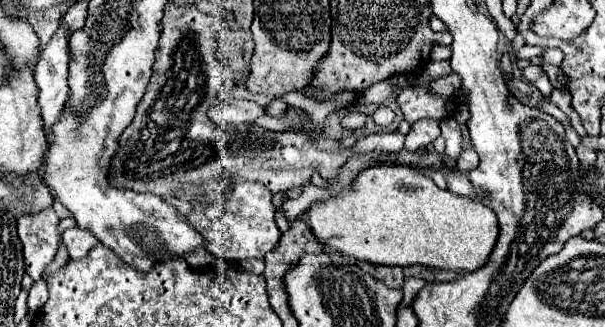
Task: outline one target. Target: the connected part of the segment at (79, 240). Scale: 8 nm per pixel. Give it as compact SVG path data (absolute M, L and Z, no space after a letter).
M75 227L75 229L67 229L63 233L63 243L67 245L71 259L79 261L79 259L83 259L99 243L99 239L93 237L89 231Z

